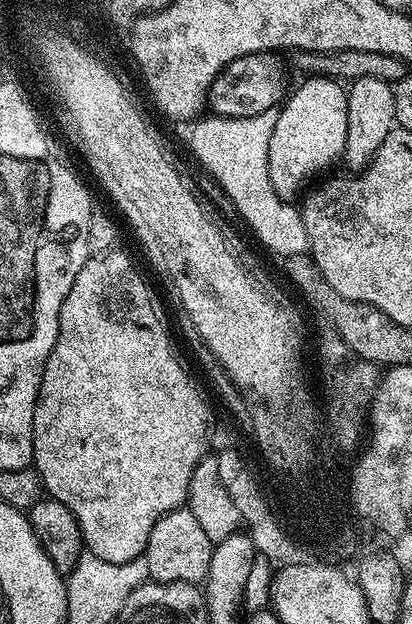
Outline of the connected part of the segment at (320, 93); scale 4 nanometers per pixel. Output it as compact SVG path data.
M312 76L301 82L303 84L291 96L289 93L278 108L276 130L272 130L272 142L268 142L268 172L272 186L281 200L291 202L303 195L305 184L317 172L324 171L334 159L337 161L341 157L344 138L348 138L347 89L326 76Z

